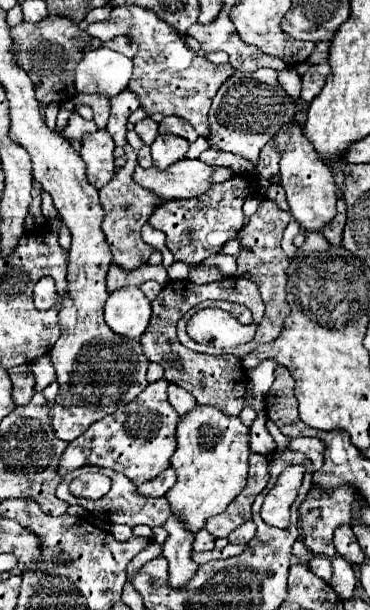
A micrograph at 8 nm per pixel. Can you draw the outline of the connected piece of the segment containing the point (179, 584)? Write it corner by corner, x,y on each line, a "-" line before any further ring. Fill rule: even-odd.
173,514
165,522
165,530
169,532
167,542
163,544
163,556
169,560
169,586
175,590
185,588
185,584
197,572
197,564
191,560
193,534
189,534
183,522

